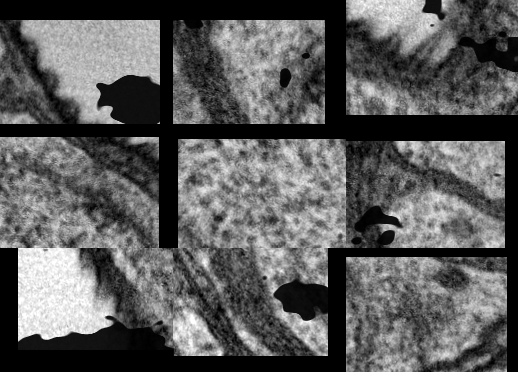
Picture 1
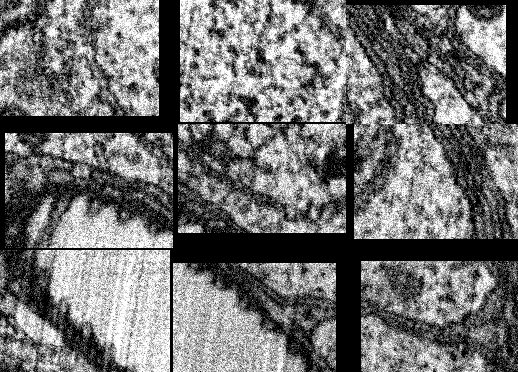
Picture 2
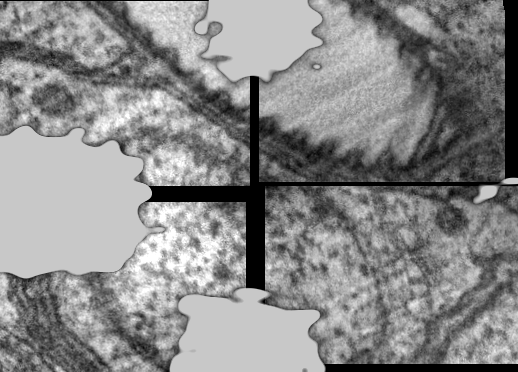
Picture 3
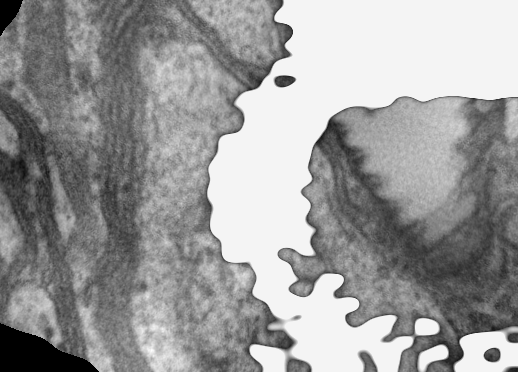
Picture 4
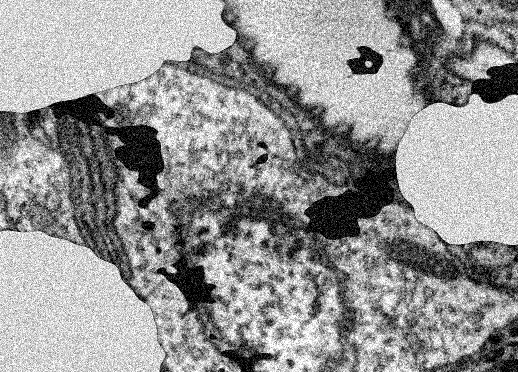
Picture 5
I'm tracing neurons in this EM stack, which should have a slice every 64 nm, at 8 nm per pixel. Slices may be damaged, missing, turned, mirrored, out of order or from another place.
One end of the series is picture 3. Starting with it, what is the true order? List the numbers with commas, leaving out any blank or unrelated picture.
3, 2, 1, 4, 5

